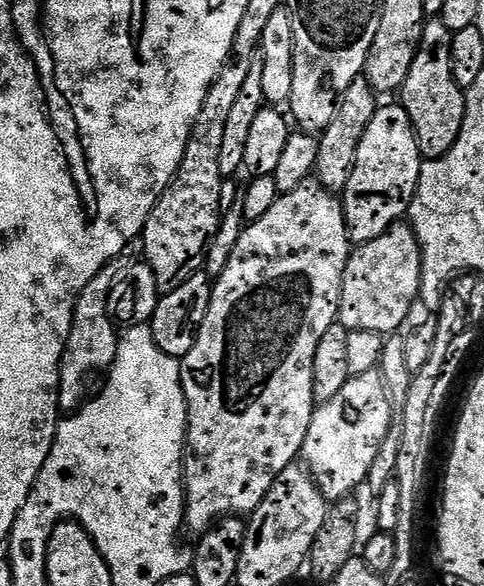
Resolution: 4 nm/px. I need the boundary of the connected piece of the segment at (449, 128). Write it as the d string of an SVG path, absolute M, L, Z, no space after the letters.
M431 19L423 26L423 38L419 41L419 49L413 59L413 67L409 67L409 75L405 79L401 90L401 104L413 123L413 131L417 135L419 154L424 159L443 157L457 143L461 135L461 127L465 123L465 111L467 110L467 98L464 90L454 82L453 67L451 66L451 38L449 27L441 19Z

